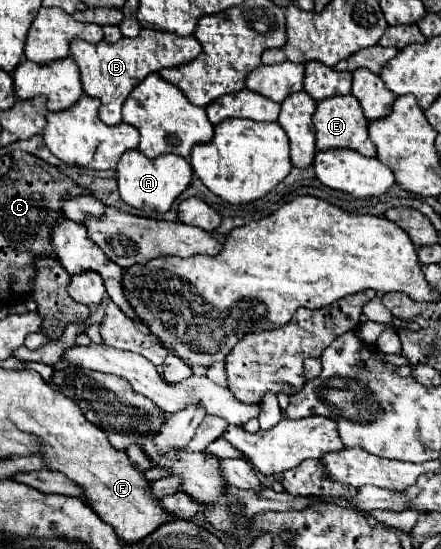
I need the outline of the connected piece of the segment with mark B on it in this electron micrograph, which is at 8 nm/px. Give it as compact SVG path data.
M142 28L136 38L122 38L114 44L108 44L104 40L98 42L98 44L90 44L86 40L72 40L70 42L70 56L76 60L76 64L80 68L80 78L82 78L84 92L102 102L100 120L106 122L106 124L120 124L122 122L122 112L120 110L122 110L124 100L128 98L132 88L138 86L148 74L158 72L162 68L172 68L172 66L186 64L186 62L194 60L200 52L202 52L202 46L194 36L178 36L178 34L172 34L172 32L156 32L156 30L150 30L150 28Z

